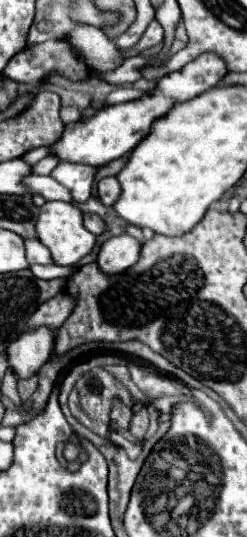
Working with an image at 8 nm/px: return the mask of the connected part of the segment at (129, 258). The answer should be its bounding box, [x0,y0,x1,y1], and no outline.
[98,234,142,274]

